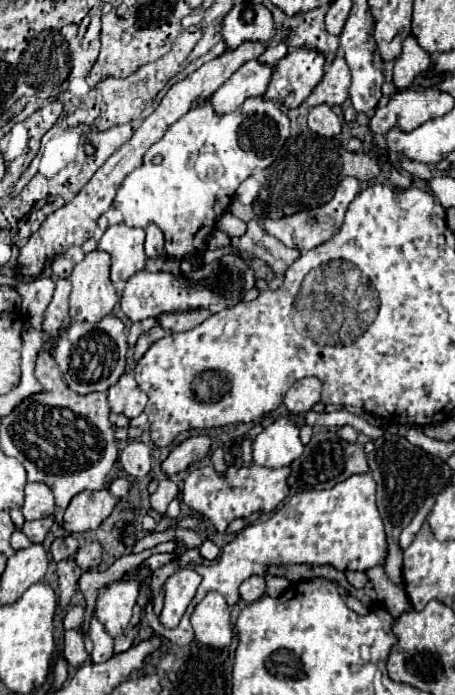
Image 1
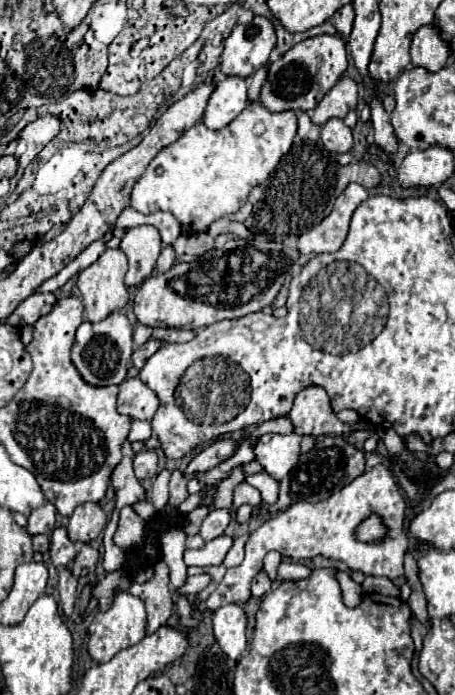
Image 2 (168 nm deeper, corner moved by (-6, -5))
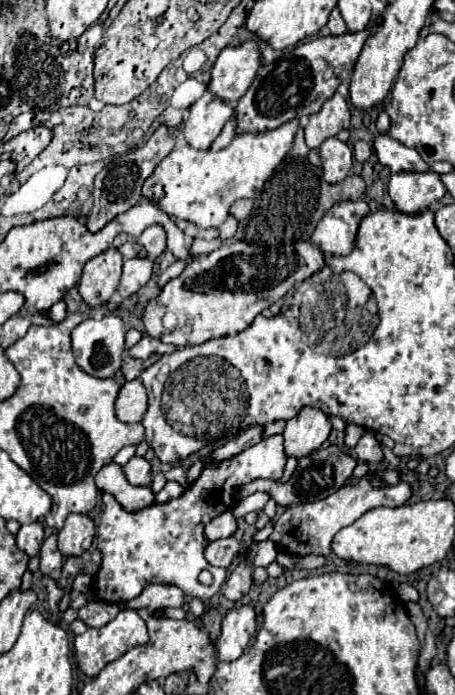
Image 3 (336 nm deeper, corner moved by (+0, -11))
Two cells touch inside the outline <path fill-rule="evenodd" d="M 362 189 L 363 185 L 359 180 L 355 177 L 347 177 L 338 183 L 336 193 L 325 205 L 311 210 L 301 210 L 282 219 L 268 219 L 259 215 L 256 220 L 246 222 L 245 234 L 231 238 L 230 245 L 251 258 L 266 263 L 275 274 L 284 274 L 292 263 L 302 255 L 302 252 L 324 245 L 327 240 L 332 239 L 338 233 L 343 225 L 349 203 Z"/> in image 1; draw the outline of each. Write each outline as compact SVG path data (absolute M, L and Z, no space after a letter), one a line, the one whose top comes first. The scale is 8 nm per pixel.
M347 177L338 183L336 193L325 205L320 205L320 207L311 210L301 210L290 217L282 219L268 219L259 215L257 220L264 231L267 231L273 237L277 237L287 247L298 249L299 252L307 252L319 247L319 245L324 245L327 240L332 239L338 233L341 225L343 225L349 203L355 199L355 196L362 189L363 185L359 180L355 179L355 177Z
M257 219L246 222L245 234L231 238L230 245L251 258L266 263L277 275L287 272L302 255L298 249L287 247L277 237L264 231Z

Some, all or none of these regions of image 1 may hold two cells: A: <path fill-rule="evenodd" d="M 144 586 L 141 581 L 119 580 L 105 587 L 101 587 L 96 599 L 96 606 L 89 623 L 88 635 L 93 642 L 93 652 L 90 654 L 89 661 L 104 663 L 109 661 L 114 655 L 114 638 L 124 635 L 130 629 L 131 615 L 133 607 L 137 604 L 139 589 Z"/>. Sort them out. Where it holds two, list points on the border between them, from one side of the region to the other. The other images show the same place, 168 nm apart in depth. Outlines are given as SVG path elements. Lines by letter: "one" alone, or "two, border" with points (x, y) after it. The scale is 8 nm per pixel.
A: two, border (95, 612), (95, 617), (113, 638)

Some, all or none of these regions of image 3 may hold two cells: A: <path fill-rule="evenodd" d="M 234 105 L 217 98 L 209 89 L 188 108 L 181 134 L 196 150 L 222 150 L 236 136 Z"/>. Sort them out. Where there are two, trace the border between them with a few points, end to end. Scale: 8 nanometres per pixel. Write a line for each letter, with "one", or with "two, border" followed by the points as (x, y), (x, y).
A: two, border (232, 118), (220, 129), (210, 144), (210, 148)

